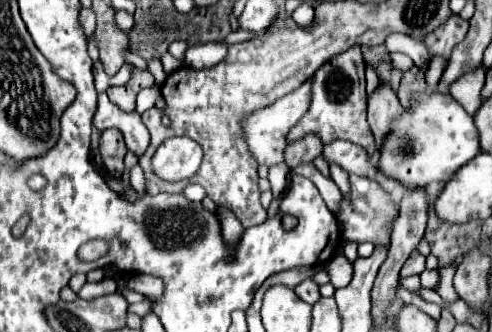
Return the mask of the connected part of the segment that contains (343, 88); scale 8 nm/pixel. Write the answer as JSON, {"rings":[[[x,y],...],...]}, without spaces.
{"rings":[[[351,46],[349,50],[327,60],[313,76],[311,76],[311,104],[309,112],[299,120],[299,124],[291,130],[289,138],[301,138],[307,132],[317,132],[323,144],[329,144],[337,138],[355,142],[363,146],[371,160],[375,160],[375,140],[371,138],[367,120],[365,120],[365,60],[361,56],[359,46]]]}

